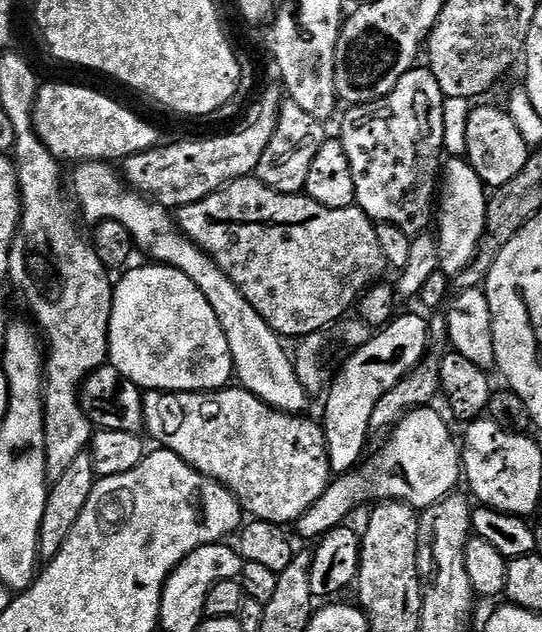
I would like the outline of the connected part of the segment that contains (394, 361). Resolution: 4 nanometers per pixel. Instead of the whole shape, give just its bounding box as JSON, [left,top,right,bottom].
[322,313,429,475]

